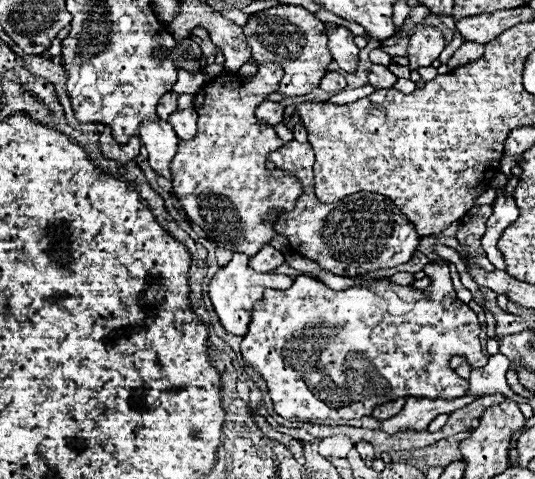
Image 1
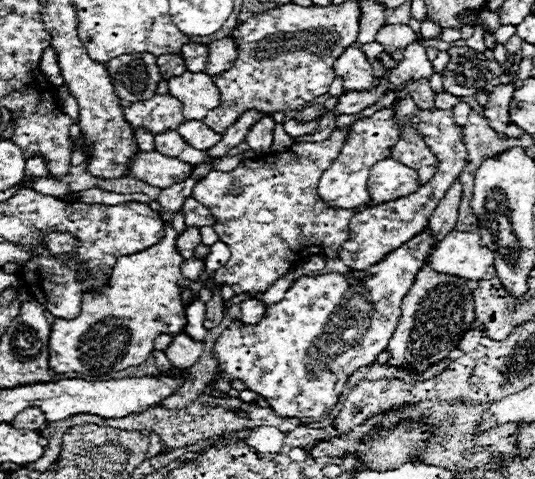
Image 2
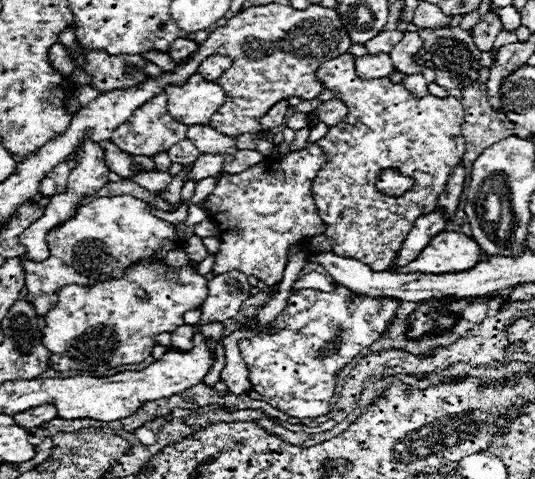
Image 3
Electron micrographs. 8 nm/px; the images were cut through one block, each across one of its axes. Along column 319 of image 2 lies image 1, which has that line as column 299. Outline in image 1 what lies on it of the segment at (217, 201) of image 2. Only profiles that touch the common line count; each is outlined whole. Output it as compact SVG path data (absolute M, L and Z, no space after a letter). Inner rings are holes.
M290 140L282 148L270 152L268 160L274 162L278 170L292 172L302 184L302 194L298 196L294 208L290 212L284 212L274 222L276 234L286 236L296 254L318 262L324 270L330 270L334 274L356 278L380 268L394 268L398 264L404 264L416 252L420 236L408 220L404 220L402 228L402 214L390 198L376 192L358 192L354 196L354 204L318 202L314 196L312 174L314 152L308 142Z

